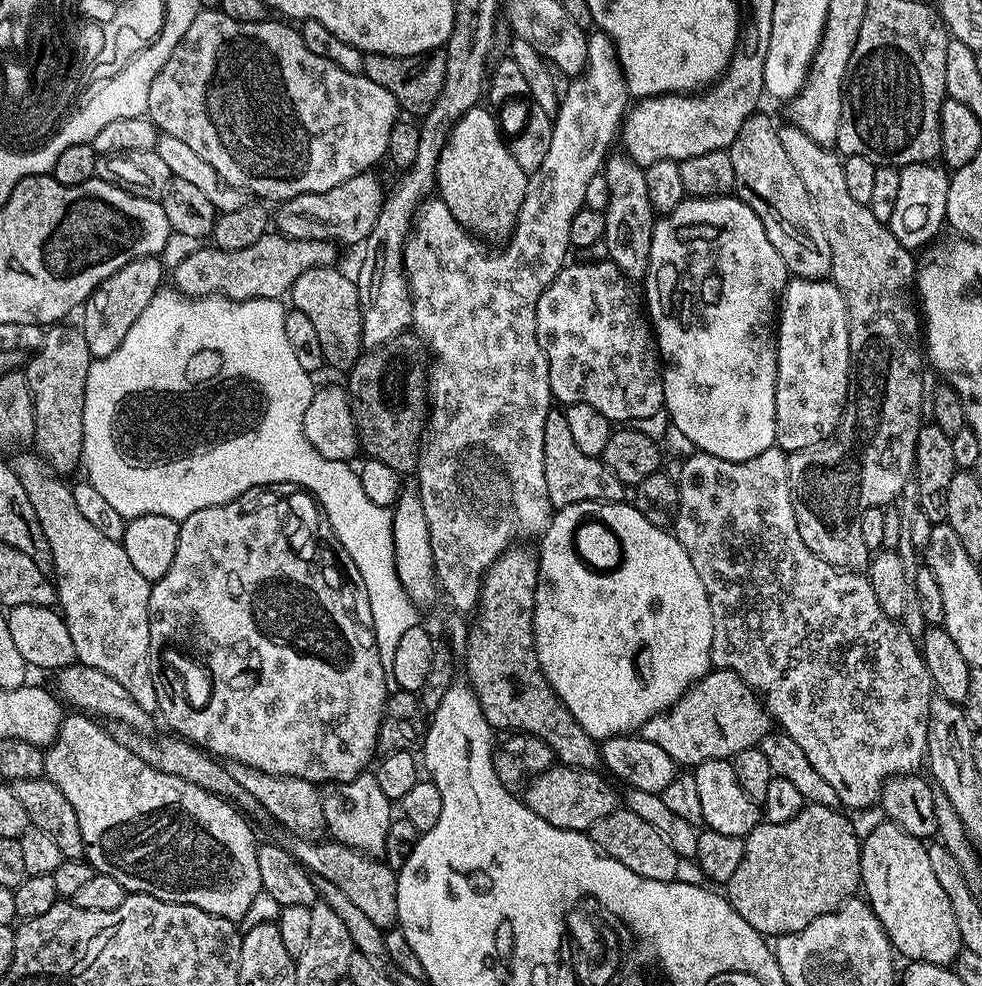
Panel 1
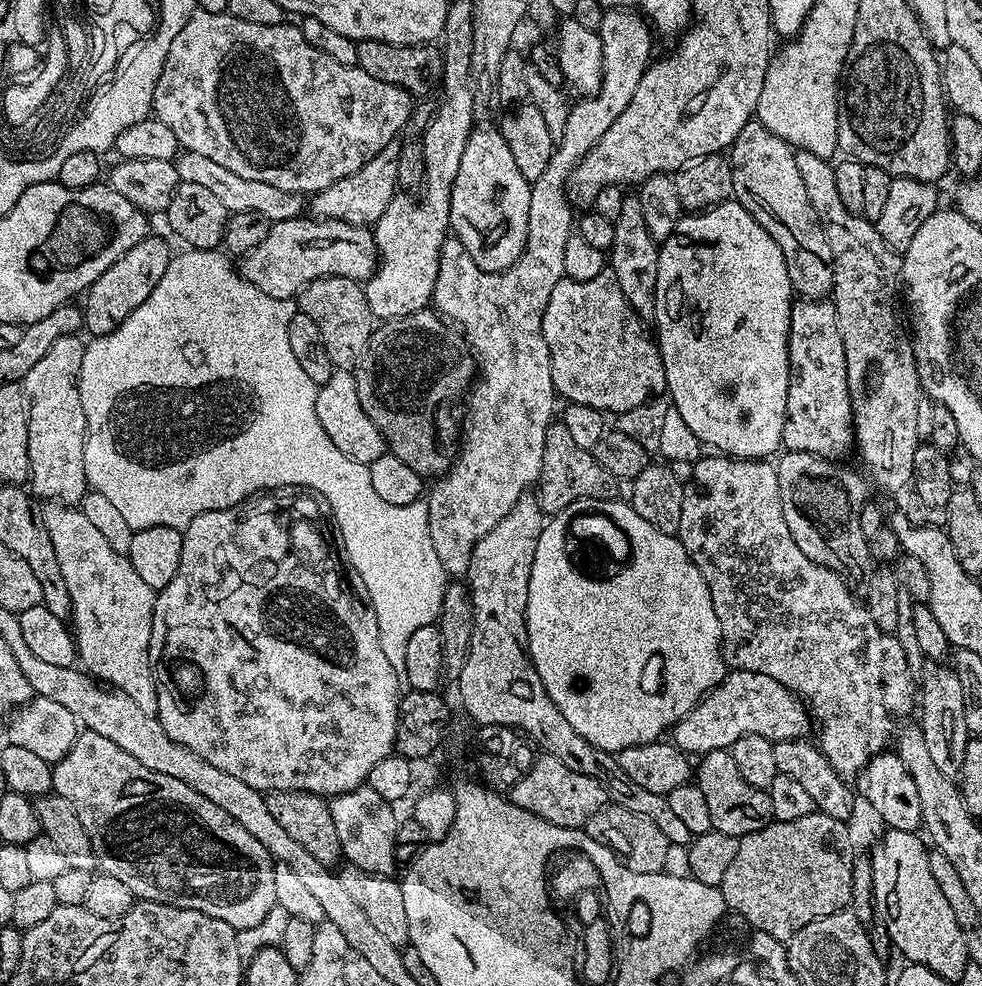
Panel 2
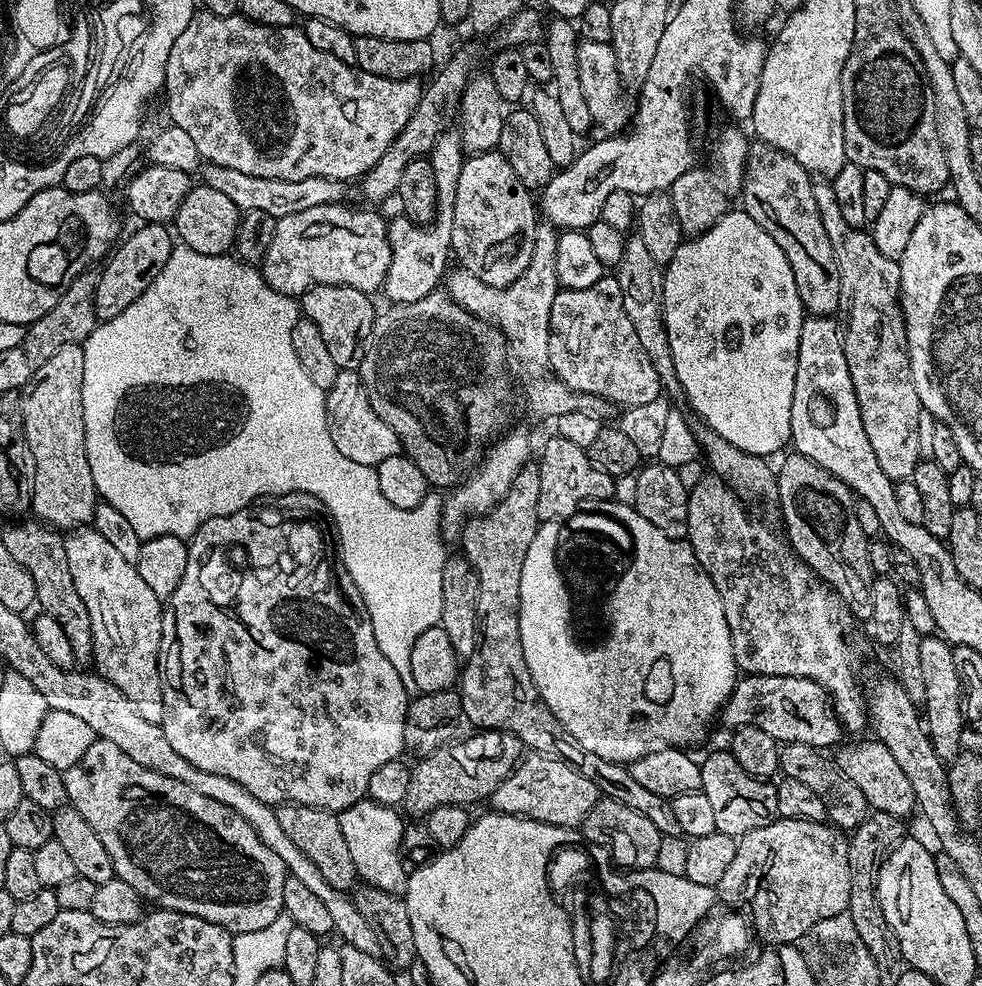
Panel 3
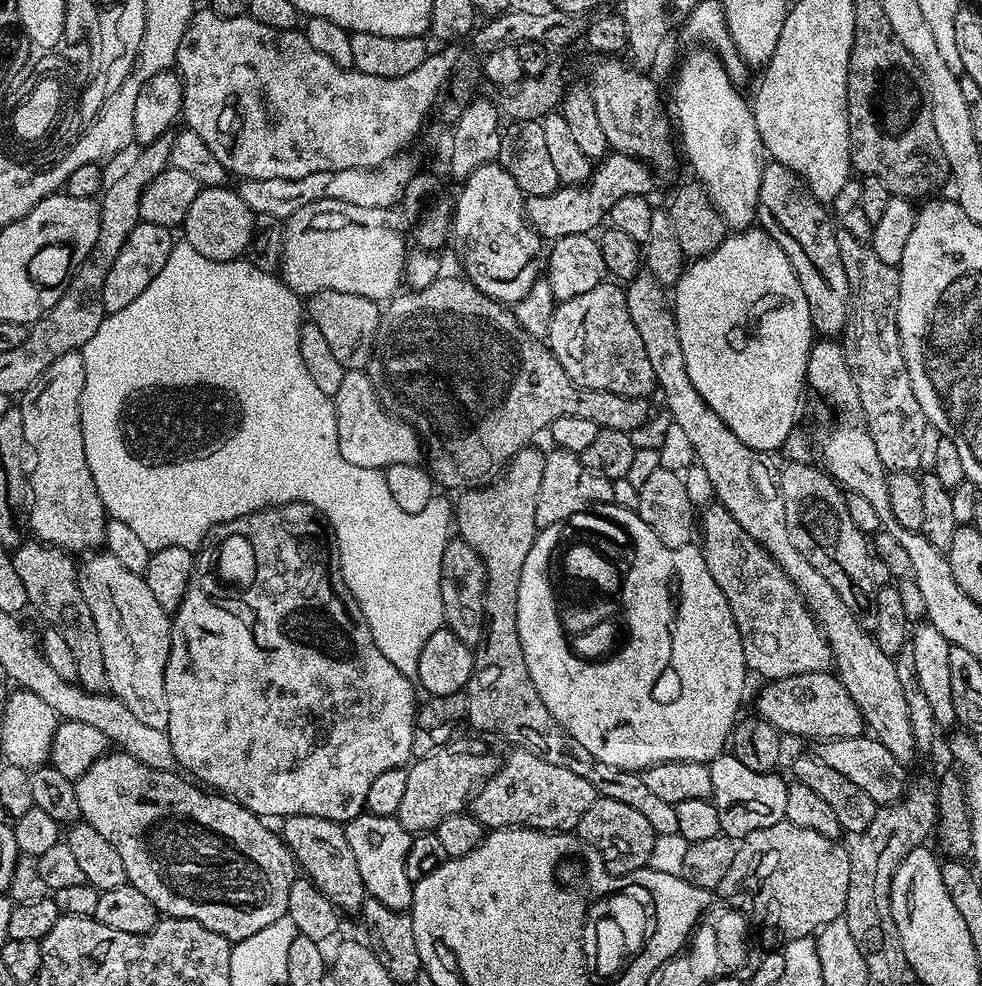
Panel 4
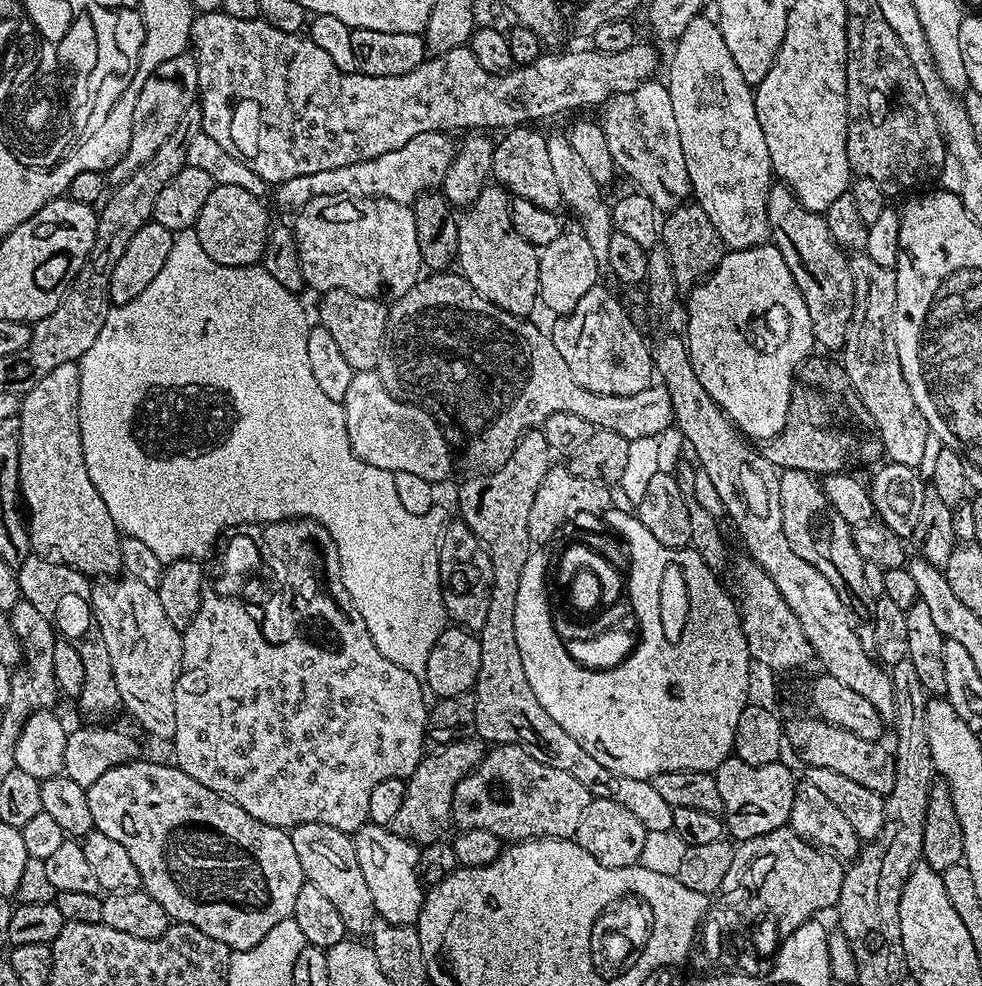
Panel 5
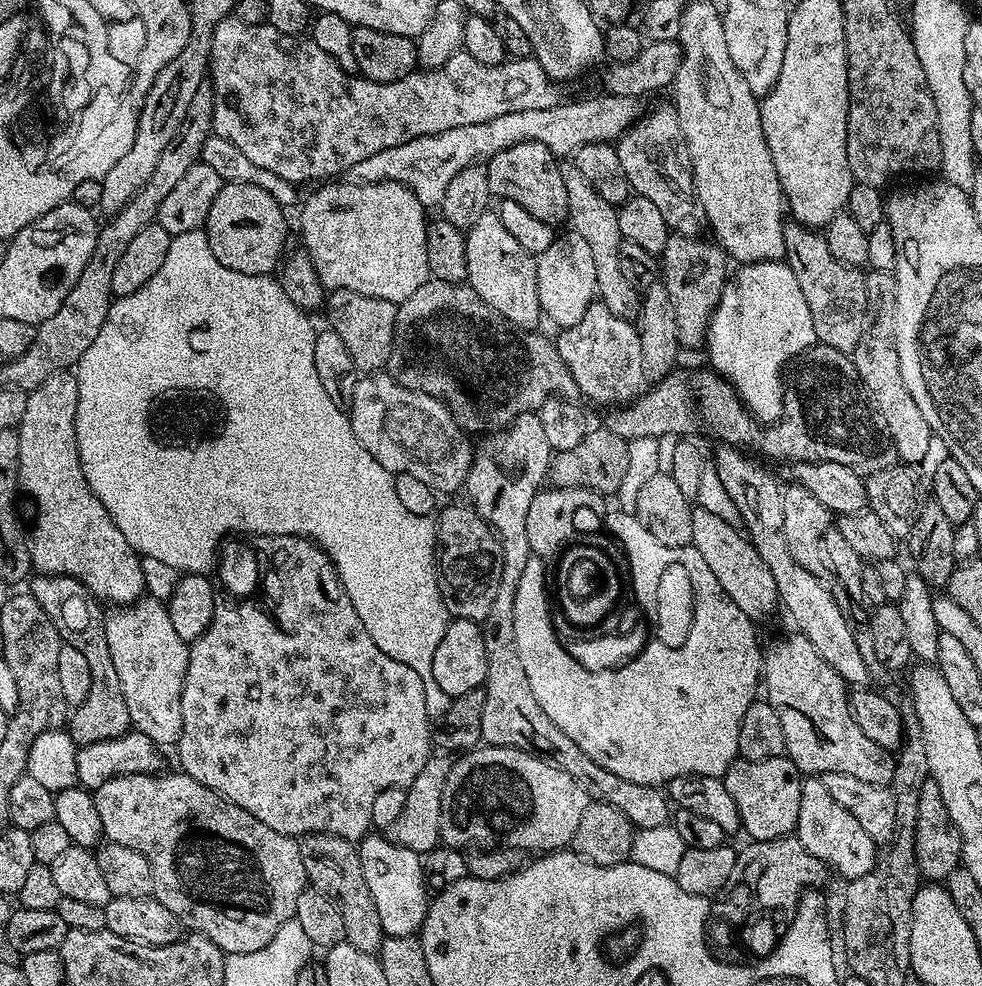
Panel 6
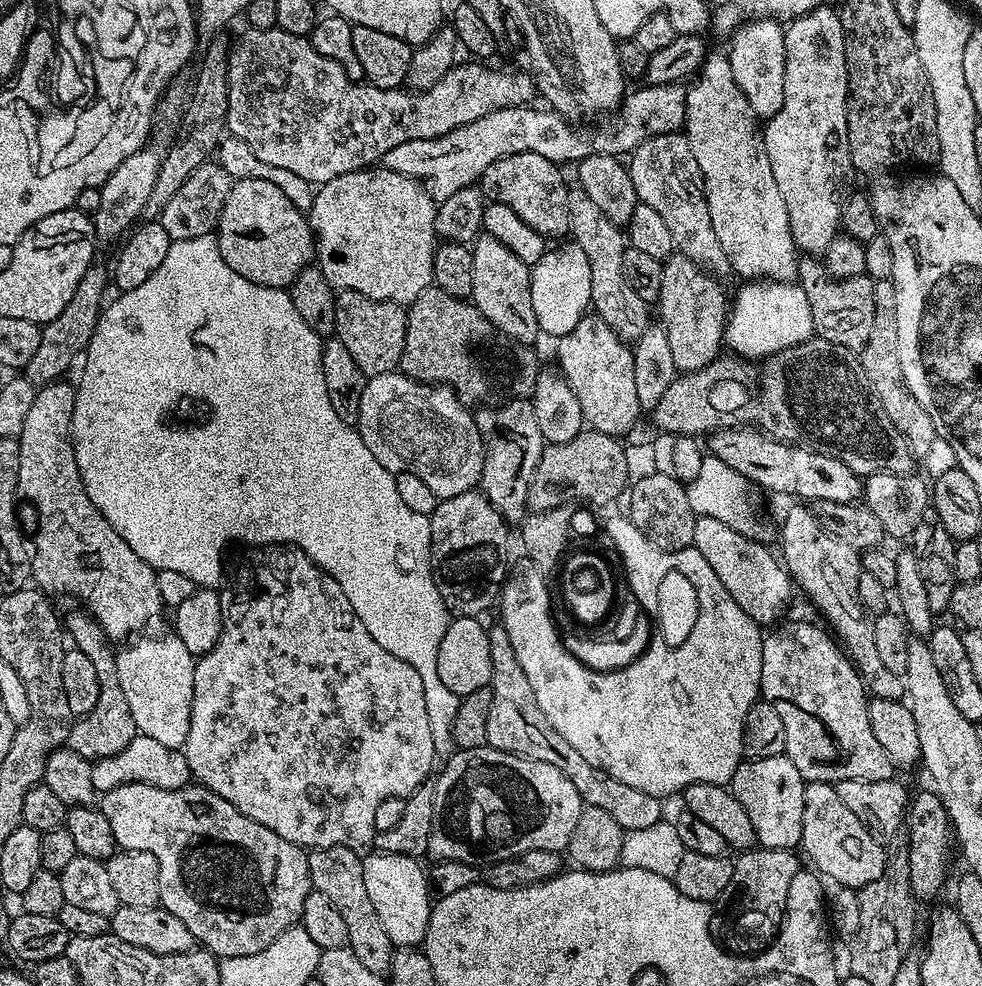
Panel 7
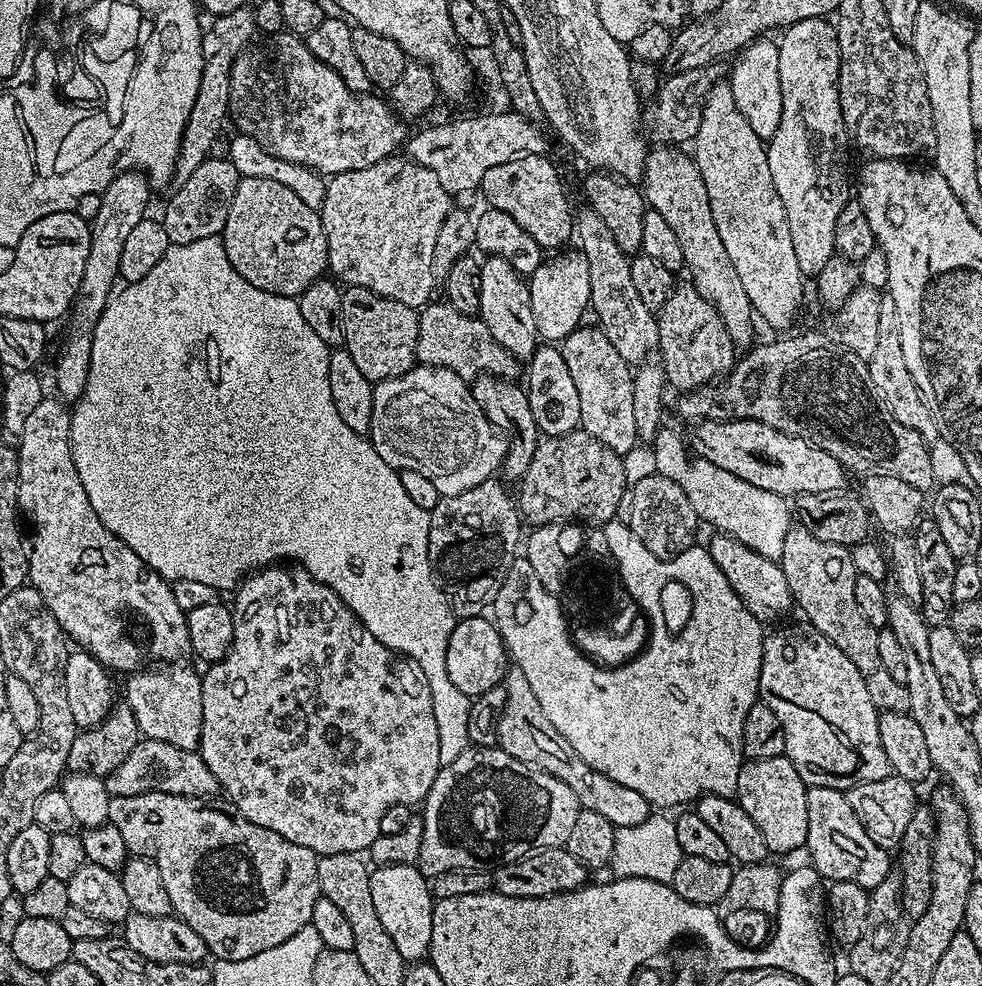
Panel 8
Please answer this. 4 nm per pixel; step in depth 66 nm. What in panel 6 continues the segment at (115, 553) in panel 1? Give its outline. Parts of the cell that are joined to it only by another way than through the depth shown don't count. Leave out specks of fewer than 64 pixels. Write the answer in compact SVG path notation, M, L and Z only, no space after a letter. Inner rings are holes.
M141 598L135 604L125 604L107 613L104 629L106 642L110 642L110 654L122 681L122 694L126 694L126 710L130 710L132 728L146 734L156 745L175 745L182 734L182 686L188 665L189 645L174 630L167 607L161 601Z

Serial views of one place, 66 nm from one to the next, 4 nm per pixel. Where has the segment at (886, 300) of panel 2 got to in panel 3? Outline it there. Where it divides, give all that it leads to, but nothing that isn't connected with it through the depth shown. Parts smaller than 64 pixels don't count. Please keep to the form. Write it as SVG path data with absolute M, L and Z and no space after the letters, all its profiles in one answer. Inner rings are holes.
M817 179L812 189L822 226L826 226L826 238L830 238L830 246L834 246L846 312L848 308L848 325L845 323L842 328L844 353L862 414L862 426L866 426L866 438L870 438L870 446L874 446L874 455L882 470L886 470L893 482L907 481L922 458L922 409L918 390L914 390L904 309L900 307L900 265L874 246L864 228L850 226L850 222L842 218L838 198L834 198L834 190L827 179Z

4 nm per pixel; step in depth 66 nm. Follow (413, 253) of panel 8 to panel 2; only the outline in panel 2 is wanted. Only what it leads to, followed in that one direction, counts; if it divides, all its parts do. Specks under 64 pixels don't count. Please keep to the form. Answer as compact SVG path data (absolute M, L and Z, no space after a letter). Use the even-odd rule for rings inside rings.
M297 218L294 220L278 220L271 230L239 261L238 271L244 279L249 280L262 294L270 294L270 298L291 300L310 282L318 278L341 276L351 280L366 282L376 271L378 253L373 229L358 224L347 224L341 220L322 220L319 218Z

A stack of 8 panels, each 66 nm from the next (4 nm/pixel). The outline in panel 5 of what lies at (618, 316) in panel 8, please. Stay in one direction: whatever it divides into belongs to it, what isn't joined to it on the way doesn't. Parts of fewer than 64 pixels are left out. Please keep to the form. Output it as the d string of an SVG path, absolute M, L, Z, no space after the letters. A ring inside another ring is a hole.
M567 135L548 136L546 151L550 154L550 167L554 169L554 175L558 177L558 190L562 190L562 204L566 209L572 208L574 215L580 219L578 231L590 242L591 249L600 266L607 265L608 251L610 250L610 238L614 231L612 227L612 210L609 201L604 201L602 186L594 180L587 167L582 163L580 155L571 146Z

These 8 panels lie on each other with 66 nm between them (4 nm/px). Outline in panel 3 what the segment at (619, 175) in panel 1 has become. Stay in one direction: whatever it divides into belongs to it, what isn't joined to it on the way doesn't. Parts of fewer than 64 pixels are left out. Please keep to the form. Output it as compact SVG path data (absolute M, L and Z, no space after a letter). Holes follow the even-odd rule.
M638 234L625 239L622 252L622 261L617 264L615 277L622 289L622 302L626 314L637 331L638 342L642 350L650 357L654 370L658 373L661 389L671 398L679 399L683 392L681 383L674 369L674 358L670 353L669 335L666 334L665 326L665 282L663 267L656 263L651 253L647 251L644 241Z

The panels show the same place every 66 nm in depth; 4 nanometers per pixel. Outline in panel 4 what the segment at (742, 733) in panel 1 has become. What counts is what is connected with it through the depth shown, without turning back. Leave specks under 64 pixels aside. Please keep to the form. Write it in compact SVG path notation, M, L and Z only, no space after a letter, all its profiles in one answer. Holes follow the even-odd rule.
M831 671L781 676L765 684L768 685L761 690L755 711L782 734L789 732L792 736L805 736L816 742L854 740L865 735L864 718L854 698L850 698L840 677Z

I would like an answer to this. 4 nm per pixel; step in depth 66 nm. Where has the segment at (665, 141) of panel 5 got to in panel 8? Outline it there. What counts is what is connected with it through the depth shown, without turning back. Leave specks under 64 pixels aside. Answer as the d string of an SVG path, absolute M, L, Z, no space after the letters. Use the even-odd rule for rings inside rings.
M676 146L653 147L644 159L642 193L647 207L662 214L662 218L666 218L670 225L670 230L678 234L684 268L692 271L691 284L702 294L702 298L706 298L706 302L714 306L714 310L718 310L718 318L726 322L726 330L737 349L751 349L754 344L752 335L756 332L752 325L754 309L742 286L742 278L738 278L738 270L734 270L734 262L730 262L730 254L726 254L722 238L718 238L718 226L714 226L706 182L702 182L702 174L695 159Z

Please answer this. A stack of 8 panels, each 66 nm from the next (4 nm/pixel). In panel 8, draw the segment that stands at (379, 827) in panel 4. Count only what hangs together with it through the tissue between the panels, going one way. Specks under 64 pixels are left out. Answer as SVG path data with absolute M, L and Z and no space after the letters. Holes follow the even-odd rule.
M382 864L373 867L371 873L370 894L386 934L394 938L394 946L405 962L423 961L430 946L434 903L429 877L423 876L416 864Z

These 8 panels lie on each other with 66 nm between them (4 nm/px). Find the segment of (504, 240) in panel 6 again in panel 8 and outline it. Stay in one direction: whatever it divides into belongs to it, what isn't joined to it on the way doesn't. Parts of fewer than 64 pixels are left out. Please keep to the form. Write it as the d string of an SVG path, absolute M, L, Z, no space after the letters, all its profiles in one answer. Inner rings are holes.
M497 256L487 257L480 265L482 282L480 283L480 319L486 322L486 330L505 350L521 362L527 362L538 346L538 335L531 310L529 281L521 276L510 262Z

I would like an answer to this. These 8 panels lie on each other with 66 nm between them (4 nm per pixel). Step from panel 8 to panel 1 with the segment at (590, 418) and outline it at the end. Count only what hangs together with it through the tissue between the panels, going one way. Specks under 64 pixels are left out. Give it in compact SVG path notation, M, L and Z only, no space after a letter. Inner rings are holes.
M601 258L597 264L584 264L581 268L576 264L569 263L556 275L554 282L550 282L550 286L542 294L542 298L538 298L536 333L538 334L538 342L546 354L553 401L560 403L561 400L561 405L564 406L577 404L578 402L586 402L586 406L594 406L594 410L606 414L606 418L613 422L631 422L636 419L647 418L654 414L655 411L663 409L664 370L660 358L660 349L656 346L656 337L649 317L646 315L641 301L640 304L636 301L636 296L632 293L630 287L632 286L630 285L629 279L624 276L623 271L615 265L615 262L607 258Z

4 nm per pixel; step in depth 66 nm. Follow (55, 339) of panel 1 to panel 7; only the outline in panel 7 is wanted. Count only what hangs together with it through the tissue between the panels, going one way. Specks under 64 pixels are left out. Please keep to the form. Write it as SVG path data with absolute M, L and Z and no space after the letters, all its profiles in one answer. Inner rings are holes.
M64 383L46 384L37 391L18 438L18 492L36 507L36 516L40 519L36 544L34 540L31 549L32 580L45 594L65 592L81 600L83 611L99 622L109 641L127 641L143 629L140 627L144 620L162 611L157 569L142 562L142 558L122 542L122 534L118 534L118 530L102 518L94 502L90 502L72 449L76 389L71 383Z

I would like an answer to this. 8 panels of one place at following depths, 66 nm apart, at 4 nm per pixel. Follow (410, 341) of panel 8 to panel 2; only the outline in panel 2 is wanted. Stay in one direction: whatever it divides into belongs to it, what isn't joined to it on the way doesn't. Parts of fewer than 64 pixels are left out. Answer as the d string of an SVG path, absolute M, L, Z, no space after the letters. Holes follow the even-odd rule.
M331 276L310 282L298 293L298 308L318 325L322 333L322 346L330 354L333 369L352 372L366 354L368 343L374 331L374 317L366 302L361 281Z

